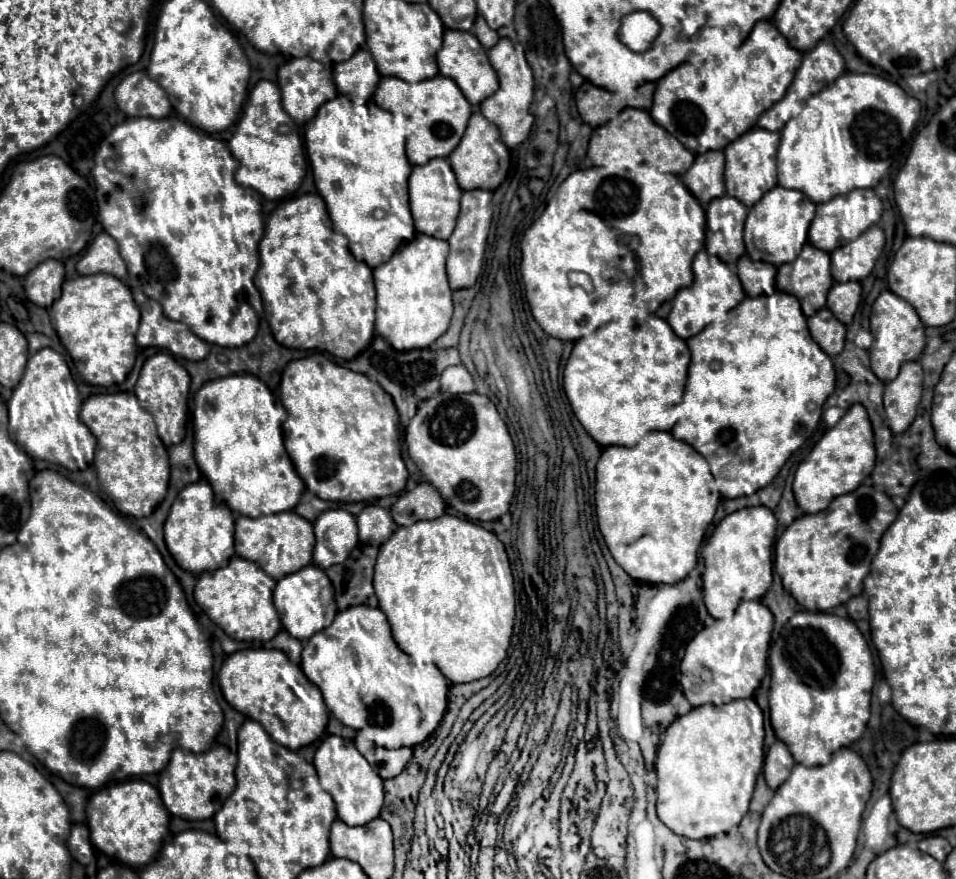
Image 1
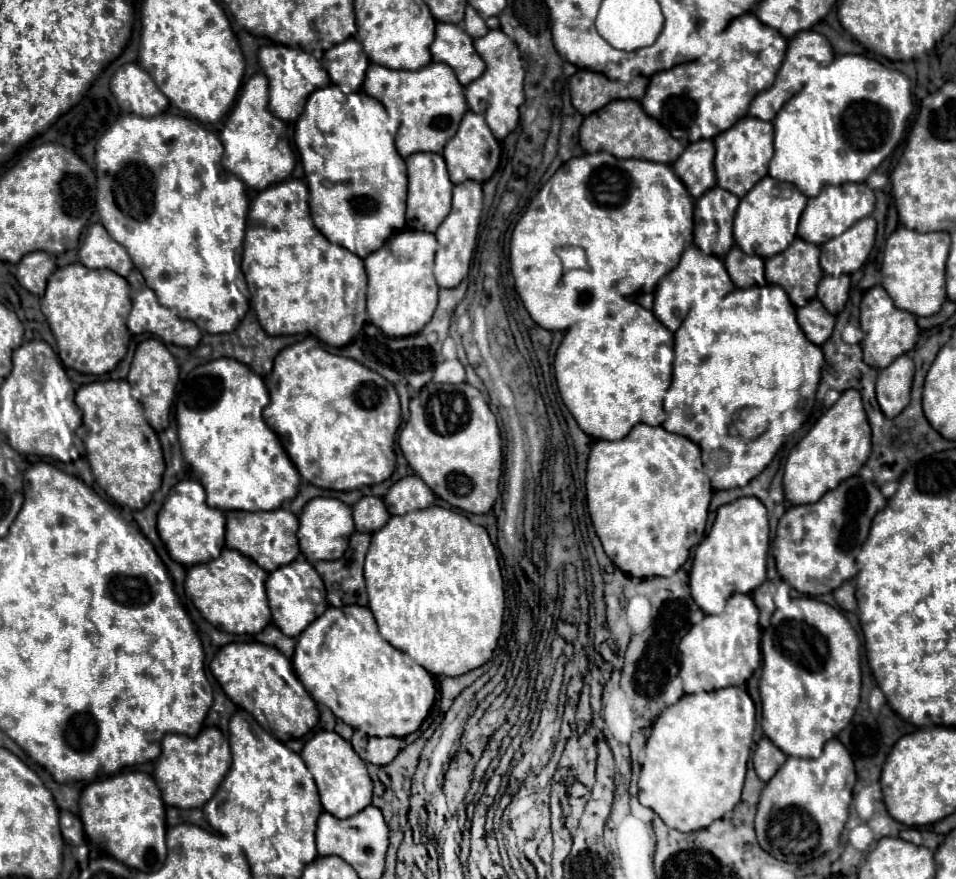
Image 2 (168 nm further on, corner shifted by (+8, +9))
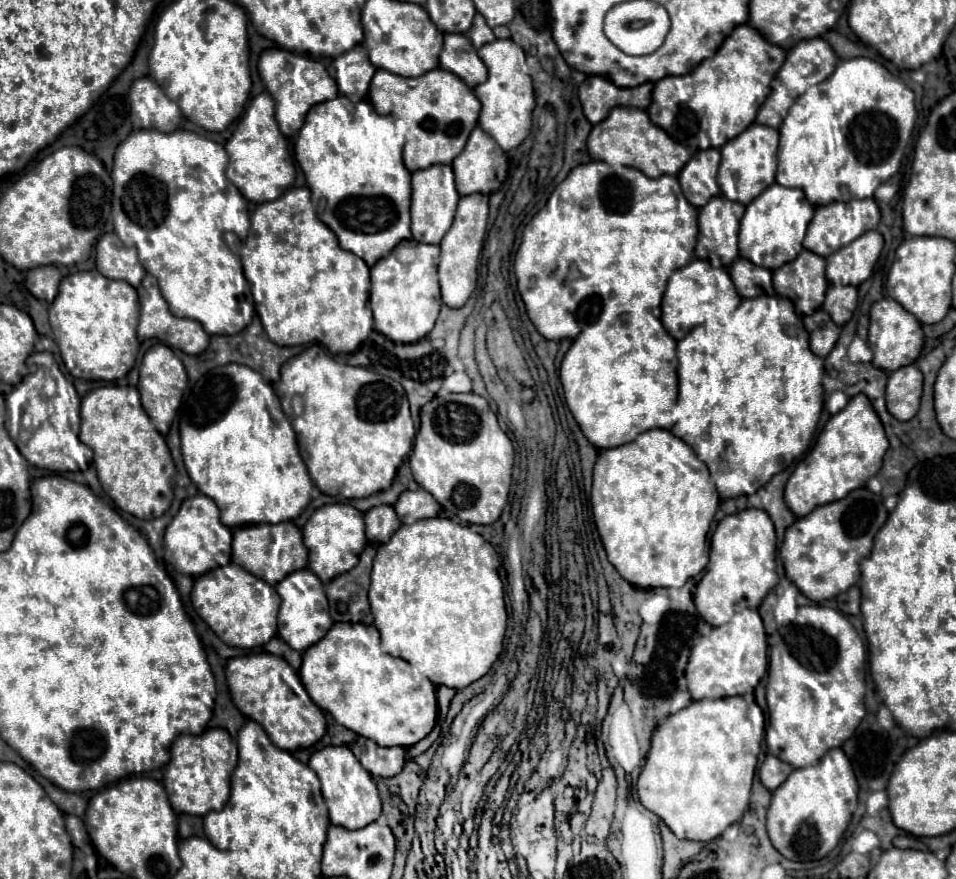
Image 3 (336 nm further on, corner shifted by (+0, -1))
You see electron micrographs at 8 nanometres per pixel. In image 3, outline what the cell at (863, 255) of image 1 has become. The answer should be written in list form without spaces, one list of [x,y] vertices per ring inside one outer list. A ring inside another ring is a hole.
[[[867,231],[847,247],[827,257],[827,281],[831,285],[861,285],[873,273],[881,255],[883,237],[879,231]]]

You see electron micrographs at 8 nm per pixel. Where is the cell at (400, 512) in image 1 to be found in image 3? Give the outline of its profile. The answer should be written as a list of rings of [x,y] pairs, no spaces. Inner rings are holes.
[[[425,489],[401,493],[401,497],[397,499],[397,503],[393,507],[395,507],[401,523],[415,523],[419,519],[437,517],[437,513],[441,509],[439,503]]]

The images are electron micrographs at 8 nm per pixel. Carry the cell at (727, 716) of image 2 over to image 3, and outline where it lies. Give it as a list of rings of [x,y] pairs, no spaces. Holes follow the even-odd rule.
[[[753,694],[691,701],[691,705],[669,715],[663,725],[655,729],[645,767],[641,769],[637,781],[639,801],[645,809],[659,815],[679,839],[717,839],[729,825],[739,821],[743,817],[743,811],[749,807],[751,783],[764,733],[765,716]]]

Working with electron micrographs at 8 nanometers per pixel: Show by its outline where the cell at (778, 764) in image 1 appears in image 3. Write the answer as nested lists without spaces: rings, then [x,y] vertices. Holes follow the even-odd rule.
[[[767,755],[761,769],[759,769],[759,779],[769,791],[775,791],[787,779],[787,775],[791,771],[793,771],[791,765],[779,761],[775,755]]]

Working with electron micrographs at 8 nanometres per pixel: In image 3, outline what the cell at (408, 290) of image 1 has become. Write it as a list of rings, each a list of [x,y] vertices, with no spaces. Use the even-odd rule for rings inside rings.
[[[409,239],[401,241],[391,251],[389,257],[379,259],[371,267],[369,303],[375,321],[375,331],[399,343],[411,343],[427,337],[443,305],[437,281],[437,263],[439,263],[437,245],[419,245],[419,241]]]

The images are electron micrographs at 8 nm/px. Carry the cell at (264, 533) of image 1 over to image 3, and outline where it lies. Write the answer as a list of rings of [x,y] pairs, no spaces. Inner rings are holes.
[[[291,521],[279,525],[263,523],[239,527],[233,531],[233,563],[267,581],[269,585],[277,585],[289,573],[307,567],[307,547],[303,545],[299,529]]]

